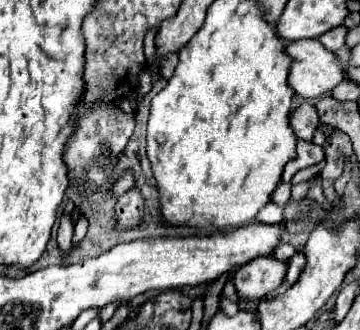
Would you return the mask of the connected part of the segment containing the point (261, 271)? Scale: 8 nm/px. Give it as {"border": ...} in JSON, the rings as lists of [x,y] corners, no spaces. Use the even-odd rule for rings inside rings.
{"border":[[[257,257],[233,273],[233,285],[239,299],[261,301],[273,293],[285,279],[287,265],[275,257]]]}

